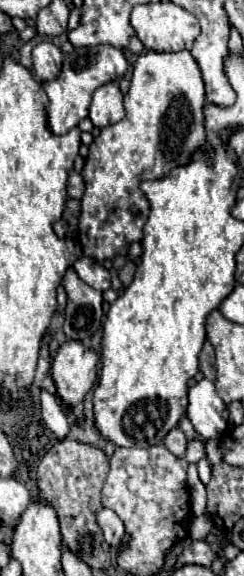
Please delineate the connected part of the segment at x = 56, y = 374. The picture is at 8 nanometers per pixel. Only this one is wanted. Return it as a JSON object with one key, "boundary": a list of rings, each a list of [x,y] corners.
{"boundary":[[[67,341],[59,347],[57,357],[53,359],[53,383],[57,387],[57,399],[61,399],[61,405],[65,409],[75,409],[75,405],[83,403],[85,395],[93,389],[95,381],[97,381],[97,353],[91,349],[85,349],[81,343],[75,341]]]}

